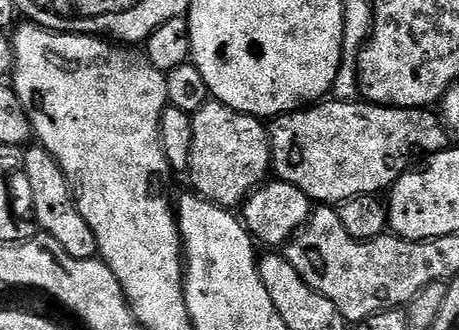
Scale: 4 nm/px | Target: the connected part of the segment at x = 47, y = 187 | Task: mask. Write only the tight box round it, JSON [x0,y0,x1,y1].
[24,146,97,259]

